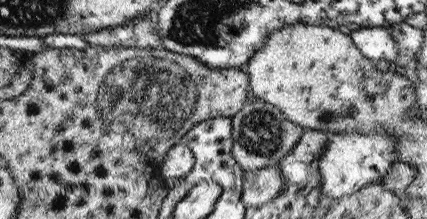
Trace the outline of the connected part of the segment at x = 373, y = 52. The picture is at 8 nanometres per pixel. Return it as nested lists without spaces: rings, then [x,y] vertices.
[[[382,27],[359,28],[352,31],[350,36],[356,49],[367,59],[373,61],[386,59],[391,64],[394,63],[398,49],[396,49],[396,41],[390,37],[390,31]]]

